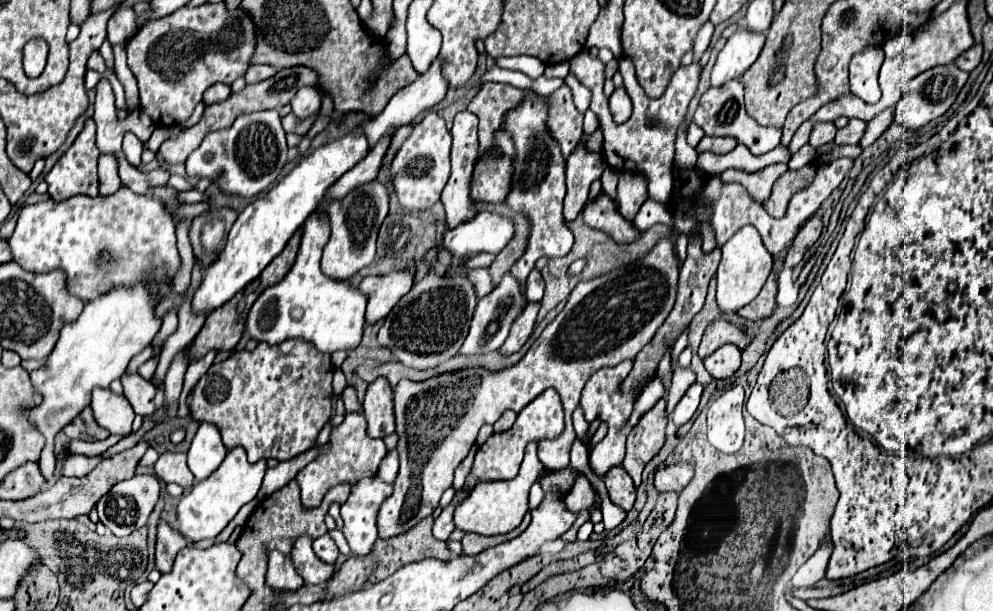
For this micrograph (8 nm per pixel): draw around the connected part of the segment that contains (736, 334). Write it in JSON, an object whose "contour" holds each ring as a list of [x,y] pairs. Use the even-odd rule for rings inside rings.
{"contour":[[[719,318],[719,320],[715,320],[707,326],[707,330],[703,334],[703,340],[701,340],[701,346],[699,346],[699,356],[707,358],[717,348],[721,348],[723,344],[735,344],[743,350],[747,346],[747,342],[749,342],[749,336],[743,330],[729,324],[727,320]]]}

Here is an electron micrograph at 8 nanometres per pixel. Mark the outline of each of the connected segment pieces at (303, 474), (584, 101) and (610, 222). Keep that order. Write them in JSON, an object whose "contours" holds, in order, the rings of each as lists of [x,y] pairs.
{"contours":[[[[361,412],[345,414],[343,424],[333,428],[333,432],[331,432],[331,438],[329,438],[331,450],[321,454],[313,462],[309,462],[303,470],[297,472],[295,480],[301,486],[303,506],[307,506],[307,508],[319,506],[323,496],[327,494],[327,490],[331,490],[337,484],[357,484],[361,478],[377,474],[379,462],[385,458],[387,450],[385,450],[383,440],[369,438],[365,428],[367,428],[367,424],[365,424],[365,416]]],[[[567,74],[565,84],[573,90],[573,102],[575,102],[577,110],[579,112],[585,112],[589,108],[589,102],[591,102],[591,92],[573,74]]],[[[601,192],[593,202],[589,202],[583,208],[581,216],[587,226],[607,232],[619,244],[633,242],[641,236],[641,230],[637,230],[633,226],[633,222],[629,222],[621,216],[619,206],[605,192]]]]}

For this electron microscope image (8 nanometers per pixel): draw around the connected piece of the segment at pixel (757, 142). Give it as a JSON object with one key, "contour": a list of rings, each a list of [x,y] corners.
{"contour":[[[735,86],[709,88],[699,102],[699,108],[695,112],[693,122],[699,128],[703,128],[703,132],[707,136],[731,136],[737,142],[745,144],[753,154],[765,154],[765,152],[773,150],[781,138],[781,130],[763,128],[763,126],[755,124],[755,120],[751,120],[751,116],[747,116],[745,106],[743,106],[743,86],[741,86],[741,90],[735,90]]]}

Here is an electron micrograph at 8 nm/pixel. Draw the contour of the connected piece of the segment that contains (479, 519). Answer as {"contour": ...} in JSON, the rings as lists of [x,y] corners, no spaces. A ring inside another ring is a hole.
{"contour":[[[529,444],[525,449],[524,458],[520,466],[519,474],[513,480],[491,480],[491,482],[481,482],[475,484],[475,488],[469,492],[469,496],[457,506],[455,510],[455,528],[463,532],[477,532],[477,534],[507,534],[515,530],[527,508],[527,496],[531,484],[539,480],[539,474],[545,472],[545,466],[537,458],[537,444]]]}

